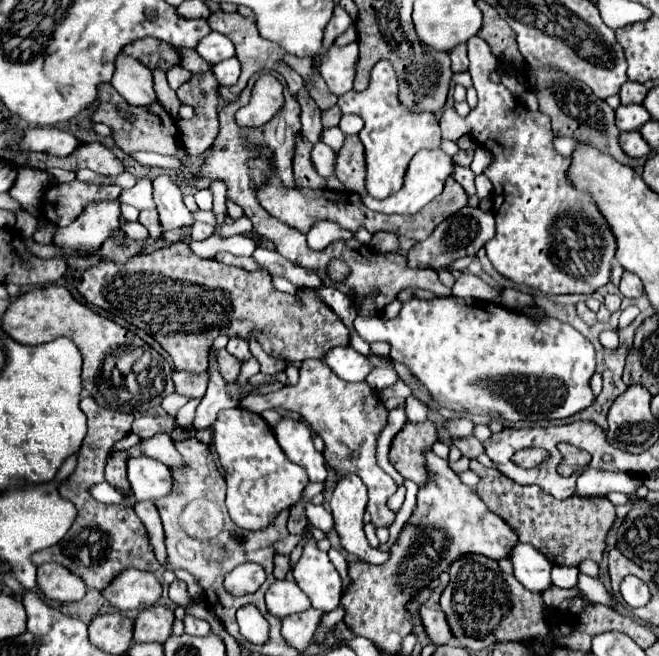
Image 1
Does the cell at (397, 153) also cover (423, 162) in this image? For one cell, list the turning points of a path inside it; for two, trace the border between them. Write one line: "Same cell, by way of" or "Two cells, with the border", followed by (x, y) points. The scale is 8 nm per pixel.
Two cells, with the border (365, 191), (372, 198), (377, 199), (388, 198), (388, 196), (399, 192), (403, 186), (406, 170), (413, 157), (423, 149), (441, 149)

